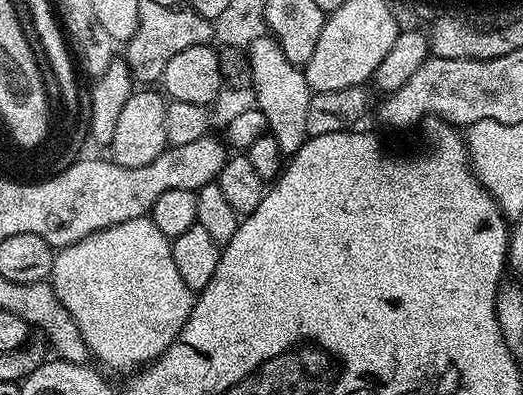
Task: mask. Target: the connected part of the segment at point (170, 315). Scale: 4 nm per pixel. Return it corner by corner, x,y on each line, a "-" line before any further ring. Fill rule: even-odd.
148,216
119,222
57,249
52,260
50,285
78,324
78,332
88,346
89,355
97,358
101,367
117,366
127,372
147,366
170,348
186,324
194,301
194,291
186,285
182,276
178,276
171,241
158,232

